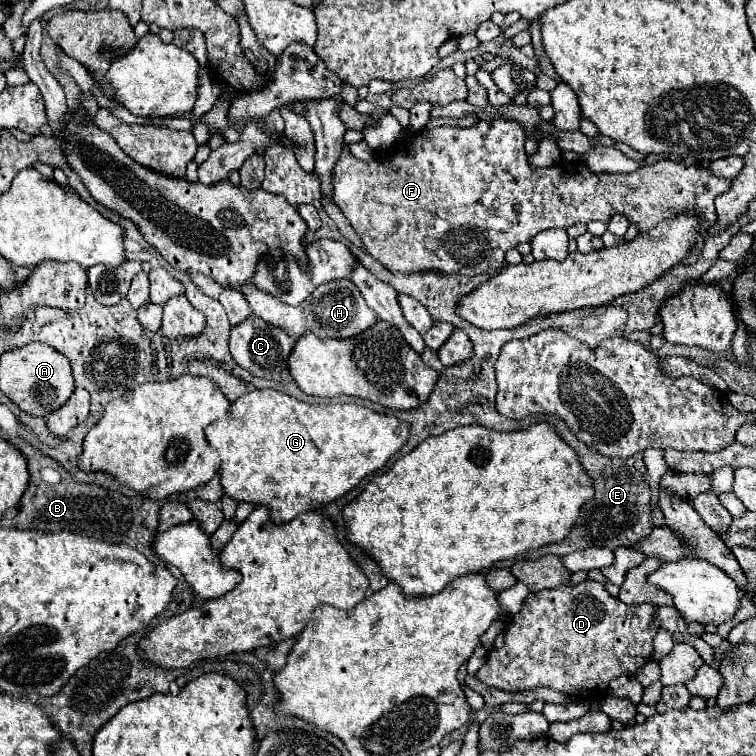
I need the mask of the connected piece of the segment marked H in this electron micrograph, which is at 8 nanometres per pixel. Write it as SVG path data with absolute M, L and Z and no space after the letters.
M335 279L335 281L323 283L299 307L289 307L285 303L279 303L277 297L259 293L259 289L253 289L253 285L249 285L249 283L241 285L239 289L247 295L245 299L249 301L249 305L253 309L253 315L257 315L265 321L271 321L273 325L285 329L295 339L301 337L301 333L305 333L305 331L311 331L317 337L355 337L377 321L377 315L373 313L373 309L369 309L369 305L365 303L357 285L349 279Z

